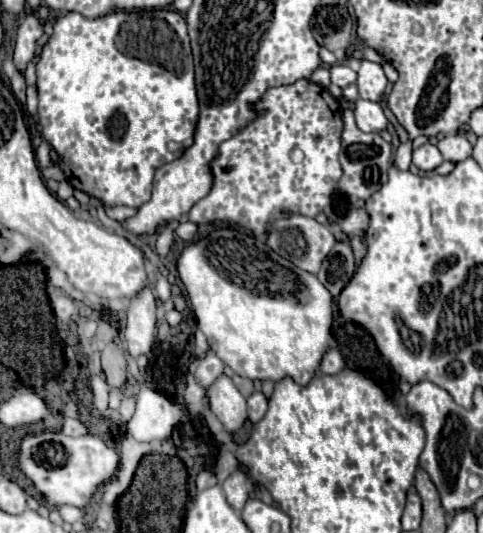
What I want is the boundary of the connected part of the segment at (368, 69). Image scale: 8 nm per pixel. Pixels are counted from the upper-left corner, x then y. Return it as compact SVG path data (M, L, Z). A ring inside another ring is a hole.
M362 61L358 67L358 81L356 81L358 89L360 89L360 97L362 99L370 99L370 101L380 101L382 93L386 91L388 79L384 75L382 65L372 63L372 61Z

